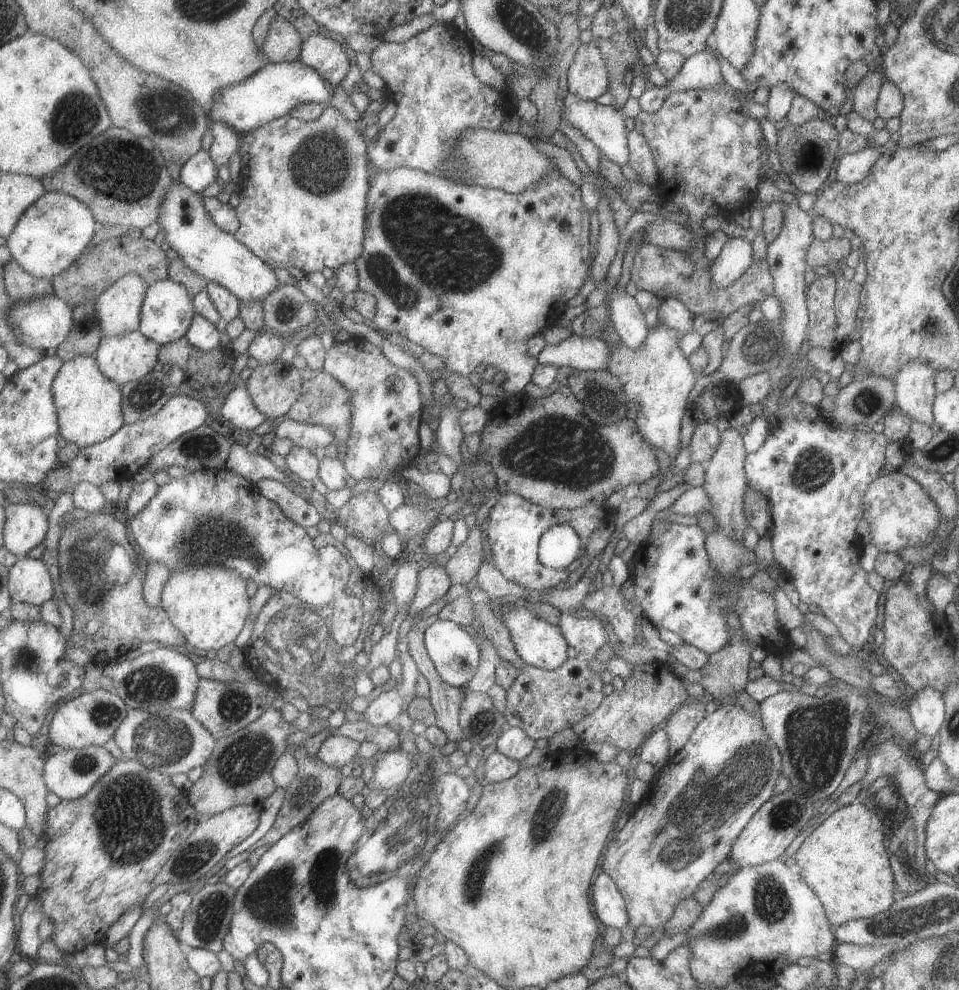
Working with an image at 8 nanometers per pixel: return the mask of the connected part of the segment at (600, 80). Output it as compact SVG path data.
M591 42L581 43L568 66L565 82L581 100L592 100L608 90L608 70L600 50Z

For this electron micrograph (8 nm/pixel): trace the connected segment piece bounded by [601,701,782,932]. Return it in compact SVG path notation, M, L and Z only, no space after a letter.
M725 701L718 703L714 712L706 713L685 746L668 757L656 771L645 796L634 806L633 814L628 816L624 826L607 845L601 868L613 879L623 897L630 928L650 926L658 932L673 914L677 902L691 897L715 866L729 859L737 835L773 794L773 784L782 773L781 761L778 746L764 731L759 710L754 715L747 714L734 702Z

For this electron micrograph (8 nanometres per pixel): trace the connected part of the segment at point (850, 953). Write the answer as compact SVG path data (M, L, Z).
M835 942L832 962L844 964L859 973L867 968L871 969L874 964L888 956L890 950L887 945L860 947L851 943Z

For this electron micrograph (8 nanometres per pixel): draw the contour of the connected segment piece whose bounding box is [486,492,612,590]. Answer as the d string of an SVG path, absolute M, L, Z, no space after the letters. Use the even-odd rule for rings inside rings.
M515 493L500 495L493 504L488 516L487 540L492 549L495 568L512 583L525 589L543 590L557 587L564 581L570 572L577 570L584 561L583 549L588 545L591 533L608 518L612 519L612 512L604 507L604 501L589 502L572 509L546 509L532 503ZM567 524L579 535L582 554L564 569L550 569L538 561L538 542L540 536L551 525Z

